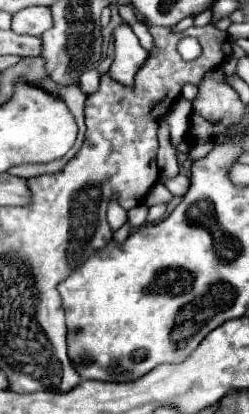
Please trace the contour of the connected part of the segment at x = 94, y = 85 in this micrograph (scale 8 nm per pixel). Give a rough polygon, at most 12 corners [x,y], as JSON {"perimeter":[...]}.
{"perimeter":[[89,69],[79,79],[79,89],[91,95],[99,89],[97,69]]}

